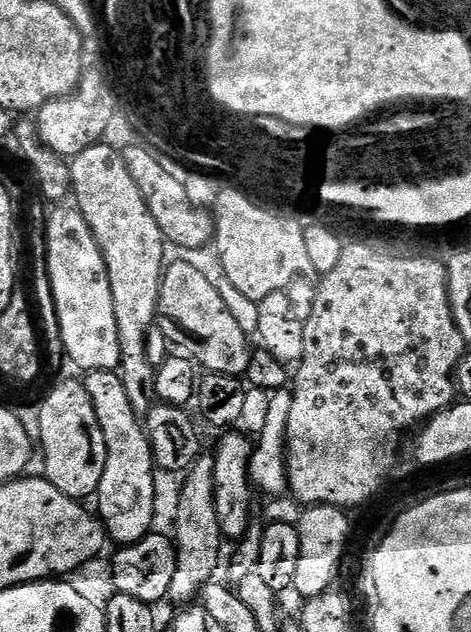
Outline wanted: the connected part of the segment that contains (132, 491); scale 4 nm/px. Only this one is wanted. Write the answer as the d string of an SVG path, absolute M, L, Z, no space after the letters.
M88 371L84 382L88 397L92 397L92 409L96 409L96 421L100 421L100 429L104 433L106 460L104 461L104 477L100 477L96 502L96 514L107 536L116 544L128 547L151 533L154 523L154 498L158 491L154 488L154 454L150 448L150 438L146 436L143 420L132 409L132 401L128 401L128 389L124 389L124 381L118 371Z

